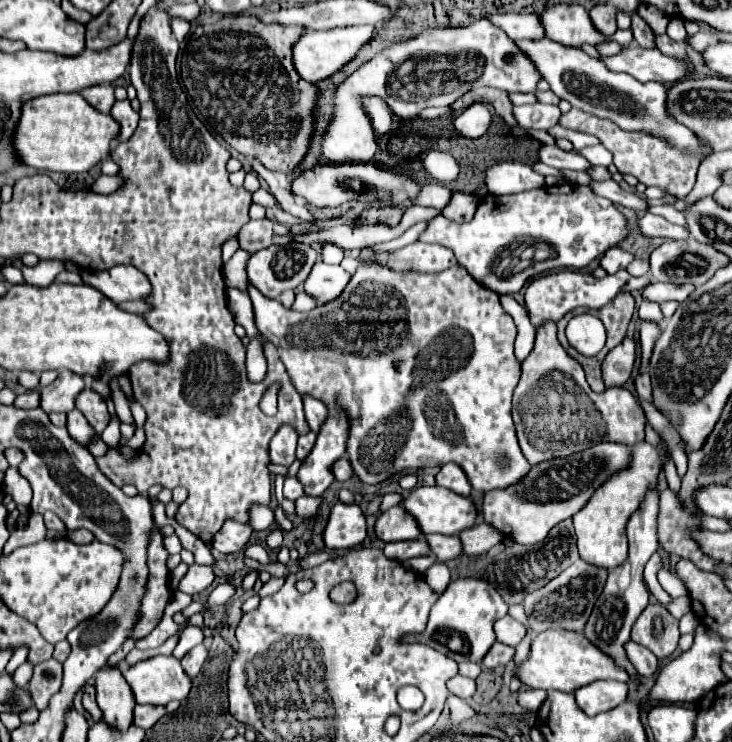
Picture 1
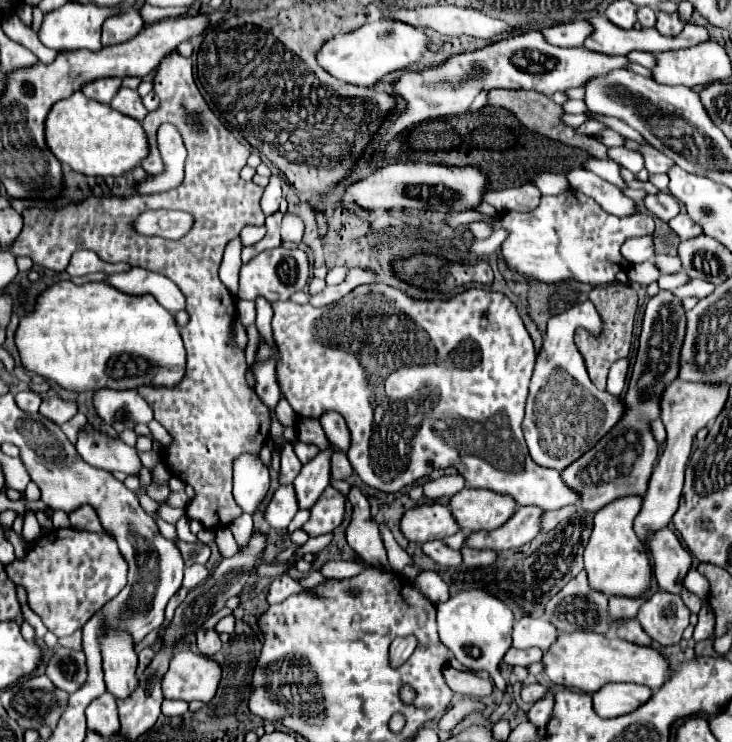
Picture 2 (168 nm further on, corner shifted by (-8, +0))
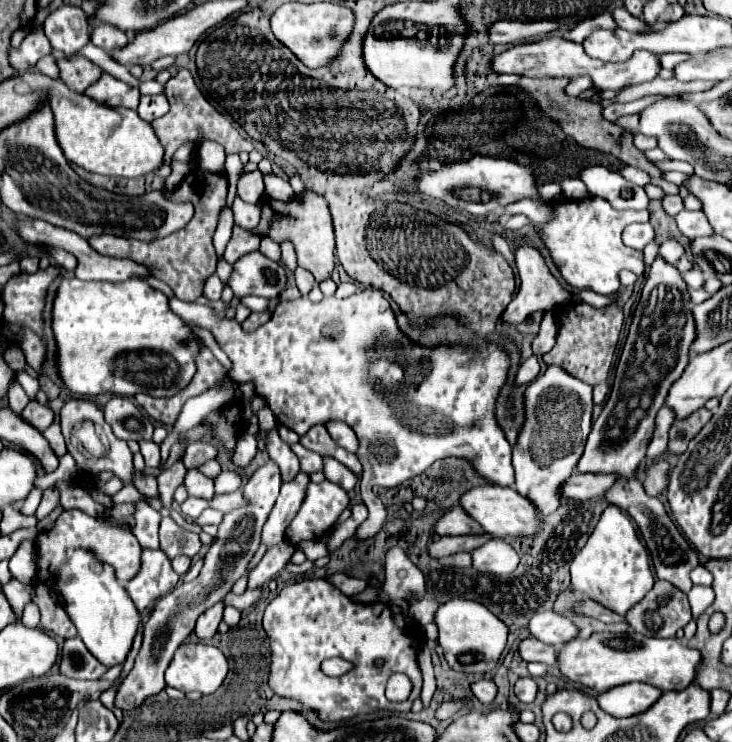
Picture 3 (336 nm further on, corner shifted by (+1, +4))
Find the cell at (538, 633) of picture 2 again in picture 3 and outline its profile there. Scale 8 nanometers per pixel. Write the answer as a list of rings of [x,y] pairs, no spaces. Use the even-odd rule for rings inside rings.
[[[543,611],[543,613],[533,615],[533,619],[527,625],[527,631],[531,637],[541,639],[543,643],[555,645],[555,647],[577,637],[575,625],[569,619],[553,613],[553,611]]]

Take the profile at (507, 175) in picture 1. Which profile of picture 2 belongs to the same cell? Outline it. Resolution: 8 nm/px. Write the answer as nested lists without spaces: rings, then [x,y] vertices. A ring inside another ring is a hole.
[[[540,173],[540,175],[534,175],[530,181],[542,191],[542,195],[560,195],[570,189],[568,179],[556,173]]]

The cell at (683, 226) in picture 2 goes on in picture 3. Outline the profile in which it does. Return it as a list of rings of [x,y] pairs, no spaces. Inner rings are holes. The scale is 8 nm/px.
[[[681,211],[681,213],[675,215],[675,221],[677,221],[679,231],[689,239],[713,235],[711,225],[707,223],[705,215],[701,215],[701,211]]]

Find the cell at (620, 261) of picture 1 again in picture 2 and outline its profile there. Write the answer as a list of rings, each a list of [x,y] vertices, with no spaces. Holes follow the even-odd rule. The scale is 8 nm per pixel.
[[[642,235],[642,237],[626,239],[626,243],[622,245],[622,255],[632,265],[644,263],[646,259],[654,257],[654,241],[652,241],[652,235]]]

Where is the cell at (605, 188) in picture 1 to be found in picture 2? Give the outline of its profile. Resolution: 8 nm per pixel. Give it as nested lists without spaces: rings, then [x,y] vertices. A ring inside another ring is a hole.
[[[660,191],[658,195],[648,195],[644,199],[644,205],[650,213],[658,215],[664,221],[670,221],[672,217],[676,217],[680,213],[680,205],[678,205],[676,197],[670,195],[668,191]]]

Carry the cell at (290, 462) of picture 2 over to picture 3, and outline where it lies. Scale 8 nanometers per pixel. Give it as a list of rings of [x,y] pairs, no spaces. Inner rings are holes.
[[[271,459],[259,467],[253,477],[243,487],[245,499],[249,499],[247,507],[235,509],[223,517],[223,523],[219,525],[217,541],[209,547],[205,555],[205,565],[201,573],[185,583],[177,585],[173,591],[169,591],[165,597],[161,597],[151,613],[151,617],[145,623],[143,629],[143,647],[135,659],[135,667],[127,675],[127,679],[117,687],[115,695],[115,707],[121,711],[131,711],[141,707],[149,697],[159,695],[165,689],[163,673],[175,653],[175,649],[185,641],[185,637],[193,631],[197,617],[213,607],[213,603],[219,603],[231,587],[247,573],[249,561],[253,559],[255,551],[261,545],[261,527],[267,521],[267,515],[271,507],[275,505],[275,499],[279,495],[281,487],[281,471],[277,471],[277,465],[271,463]]]

